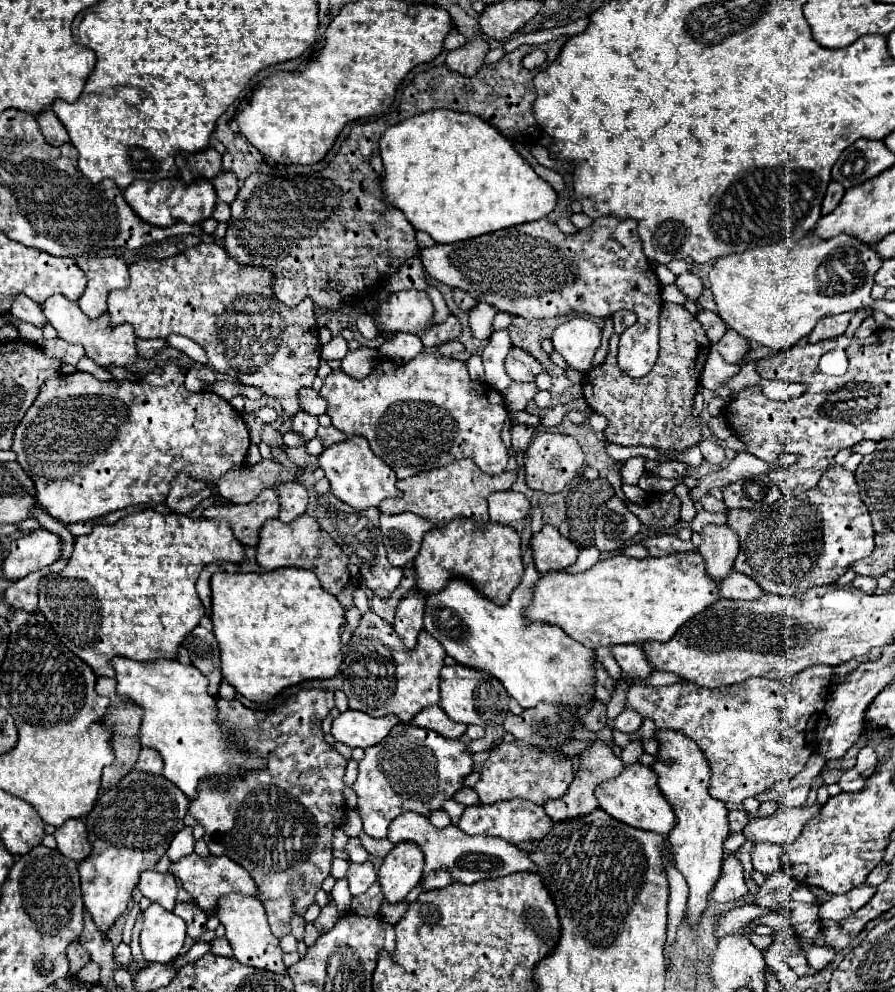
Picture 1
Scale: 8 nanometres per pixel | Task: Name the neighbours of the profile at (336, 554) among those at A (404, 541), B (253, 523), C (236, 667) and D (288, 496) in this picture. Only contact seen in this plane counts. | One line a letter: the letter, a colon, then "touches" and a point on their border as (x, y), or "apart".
A: apart
B: touches (261, 528)
C: touches (306, 570)
D: touches (290, 521)

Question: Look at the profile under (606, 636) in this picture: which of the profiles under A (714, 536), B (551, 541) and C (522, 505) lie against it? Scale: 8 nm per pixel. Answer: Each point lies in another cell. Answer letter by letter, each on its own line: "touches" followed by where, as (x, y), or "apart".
A: touches (705, 568)
B: touches (552, 570)
C: apart

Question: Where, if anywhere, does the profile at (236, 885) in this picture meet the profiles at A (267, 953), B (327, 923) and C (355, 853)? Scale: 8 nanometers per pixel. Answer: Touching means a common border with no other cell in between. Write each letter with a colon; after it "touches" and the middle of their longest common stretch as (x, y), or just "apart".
A: touches (231, 892)
B: apart
C: apart

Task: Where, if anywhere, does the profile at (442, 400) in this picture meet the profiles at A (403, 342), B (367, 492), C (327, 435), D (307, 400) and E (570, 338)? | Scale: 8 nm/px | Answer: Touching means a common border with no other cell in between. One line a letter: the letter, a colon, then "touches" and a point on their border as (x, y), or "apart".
A: touches (401, 362)
B: touches (375, 454)
C: touches (340, 430)
D: touches (323, 399)
E: apart

